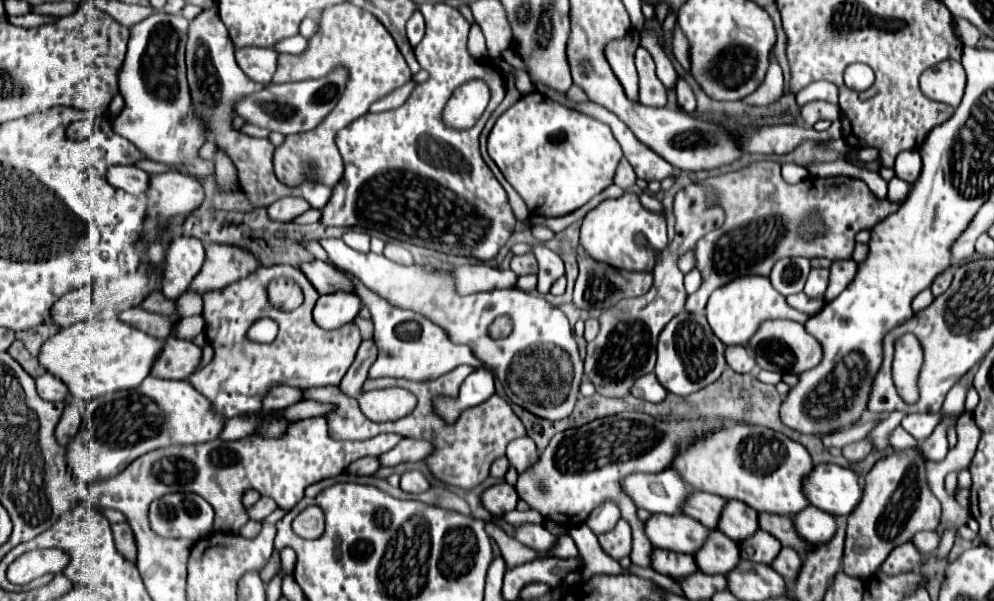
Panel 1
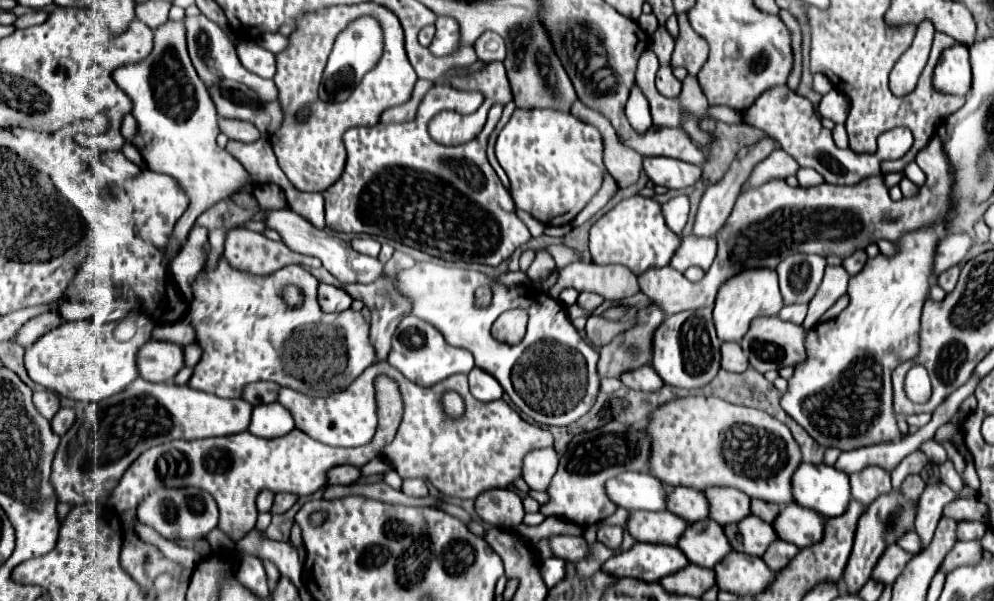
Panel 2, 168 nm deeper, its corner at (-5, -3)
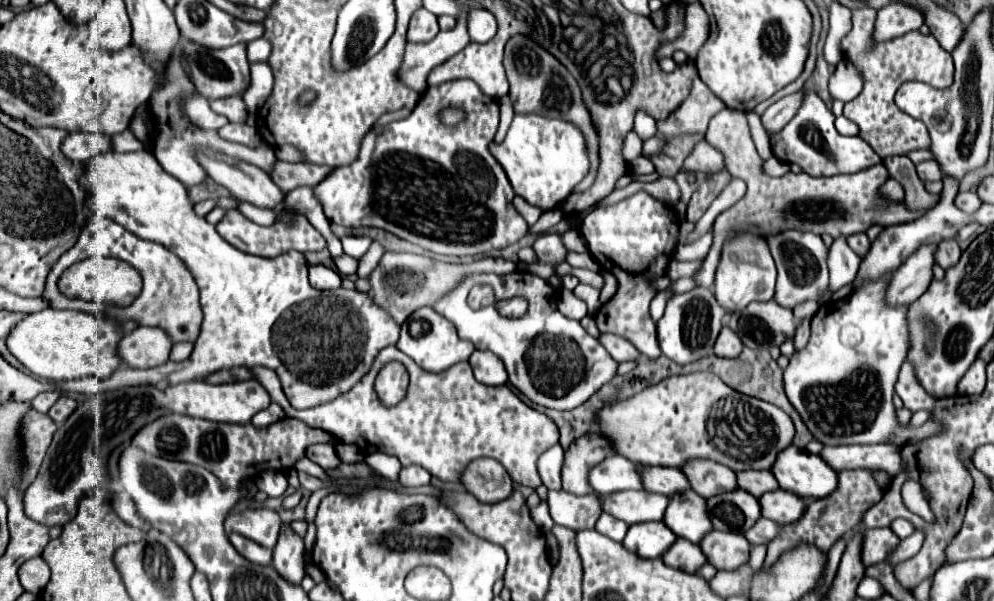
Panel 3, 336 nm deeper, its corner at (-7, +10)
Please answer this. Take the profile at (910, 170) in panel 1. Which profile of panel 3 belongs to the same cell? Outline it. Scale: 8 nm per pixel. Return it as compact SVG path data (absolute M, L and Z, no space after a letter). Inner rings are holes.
M936 160L920 162L920 164L916 164L916 170L918 170L920 180L924 180L924 182L942 180L942 172L940 172L940 168L938 168L938 162L936 162Z

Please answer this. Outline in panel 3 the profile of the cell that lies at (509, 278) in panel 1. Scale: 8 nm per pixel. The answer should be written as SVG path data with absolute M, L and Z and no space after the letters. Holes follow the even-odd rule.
M474 286L470 290L470 296L468 296L468 304L472 308L482 308L482 306L488 306L494 302L494 294L488 286Z

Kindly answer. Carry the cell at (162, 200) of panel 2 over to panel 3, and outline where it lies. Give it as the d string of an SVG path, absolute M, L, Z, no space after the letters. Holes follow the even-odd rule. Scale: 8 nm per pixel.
M138 150L138 152L104 152L94 156L94 160L88 160L84 164L84 178L80 180L82 188L86 190L86 184L92 186L98 178L108 180L110 192L116 198L116 204L124 210L124 220L120 224L132 232L138 234L144 240L158 242L172 250L178 258L182 258L192 272L198 288L200 288L200 304L204 312L202 322L202 338L196 340L194 352L184 362L166 362L158 368L148 370L132 370L132 368L118 368L110 380L102 382L102 390L110 388L128 388L130 384L156 384L160 380L168 380L170 384L188 382L188 380L204 380L208 374L230 368L230 366L266 366L272 368L282 388L286 390L286 396L294 408L310 408L324 402L334 400L336 396L348 392L370 368L378 352L390 344L396 344L400 326L394 324L392 316L378 308L370 294L360 294L354 290L354 300L348 298L348 290L342 288L342 294L336 294L336 300L330 296L324 296L324 292L316 290L308 282L308 266L304 262L304 256L300 252L286 252L278 258L260 258L246 252L236 250L230 246L212 224L208 224L204 218L196 216L192 210L192 202L188 198L186 186L180 184L174 176L162 170L158 160L152 152ZM360 298L360 300L358 300ZM328 300L328 302L326 302ZM314 304L320 304L314 308ZM334 306L336 306L336 322L334 322ZM312 312L318 314L318 320L312 318ZM306 314L306 316L304 316ZM316 334L316 338L310 338Z

